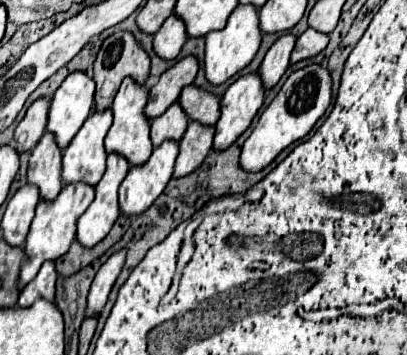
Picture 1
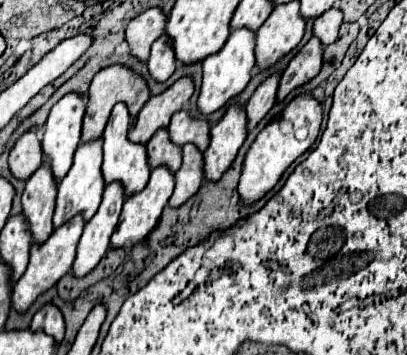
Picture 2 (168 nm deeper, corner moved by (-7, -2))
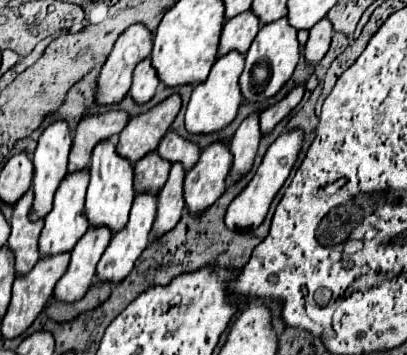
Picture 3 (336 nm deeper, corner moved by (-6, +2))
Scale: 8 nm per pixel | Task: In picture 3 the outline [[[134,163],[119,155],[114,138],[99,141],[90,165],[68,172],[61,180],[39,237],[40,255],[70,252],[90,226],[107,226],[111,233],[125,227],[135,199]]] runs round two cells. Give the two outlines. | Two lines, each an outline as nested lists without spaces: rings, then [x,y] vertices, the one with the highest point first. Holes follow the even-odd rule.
[[[114,138],[99,141],[91,155],[90,181],[84,208],[90,226],[107,226],[111,233],[125,227],[136,196],[134,179],[134,163],[119,155]]]
[[[90,165],[82,170],[68,172],[61,180],[51,210],[44,217],[43,230],[39,237],[40,255],[70,252],[83,233],[87,232],[90,224],[84,208],[88,181],[90,181]]]

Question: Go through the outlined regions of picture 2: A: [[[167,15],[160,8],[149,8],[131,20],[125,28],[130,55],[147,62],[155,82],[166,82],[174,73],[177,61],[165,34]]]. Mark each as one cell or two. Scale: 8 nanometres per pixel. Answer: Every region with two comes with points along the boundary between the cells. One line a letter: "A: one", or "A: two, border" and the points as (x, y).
A: two, border (164, 34), (162, 33), (151, 44), (147, 61)

